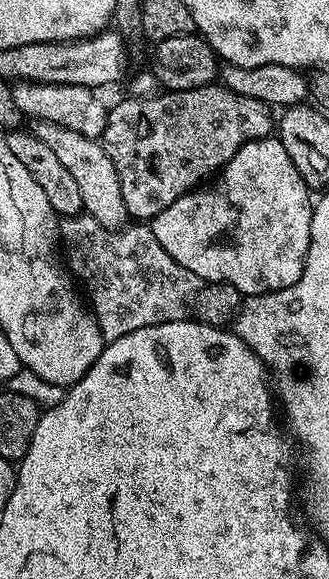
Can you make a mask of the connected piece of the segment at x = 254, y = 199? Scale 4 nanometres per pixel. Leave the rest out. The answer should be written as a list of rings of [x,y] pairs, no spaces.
[[[267,137],[241,147],[209,185],[199,186],[172,201],[164,213],[153,219],[152,230],[156,241],[160,241],[184,269],[192,269],[192,273],[206,283],[236,285],[243,296],[249,297],[288,289],[288,285],[300,281],[310,248],[313,212],[311,188],[306,186],[304,177],[300,177],[292,157],[288,157],[288,149],[284,149],[281,139]]]

